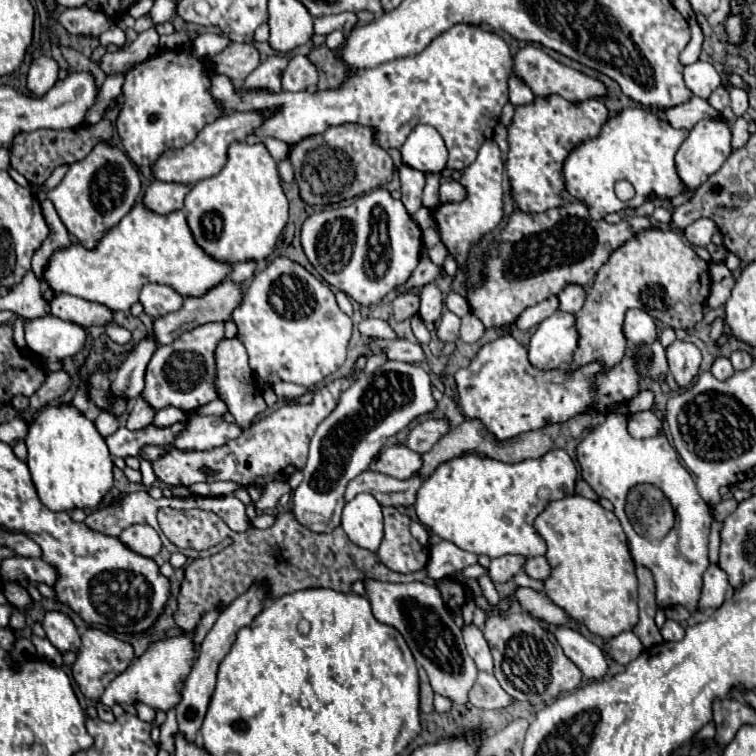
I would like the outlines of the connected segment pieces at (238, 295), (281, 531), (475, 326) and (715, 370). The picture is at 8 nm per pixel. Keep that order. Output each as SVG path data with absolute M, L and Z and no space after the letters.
M223 280L221 284L217 284L215 288L211 288L211 292L205 292L203 296L187 296L181 310L161 316L153 322L153 330L151 336L155 340L157 346L163 344L171 344L175 338L179 338L183 332L189 332L191 328L197 328L201 324L209 324L209 322L227 322L231 318L231 312L241 304L243 300L243 292L239 284L233 284L231 280Z
M279 512L277 522L267 528L249 528L245 532L231 534L233 544L225 550L209 556L193 560L185 566L185 578L181 582L181 590L177 596L177 612L173 614L173 620L179 628L191 632L199 624L199 620L215 608L215 604L231 604L239 594L243 594L255 580L265 578L269 582L269 600L279 598L289 592L305 590L305 588L331 588L337 592L351 592L351 584L355 580L373 578L383 582L423 582L423 584L435 584L439 588L445 604L449 610L457 612L463 608L467 600L473 598L473 592L467 584L463 584L455 576L447 576L443 580L431 580L427 576L427 568L421 568L419 572L399 574L391 572L385 564L379 562L375 552L367 552L359 546L355 546L347 534L341 530L333 530L331 534L315 534L309 528L301 526L291 512Z
M467 314L465 318L463 318L463 324L461 324L461 340L463 342L469 342L469 344L473 344L473 342L477 342L481 336L483 336L483 332L485 332L485 326L483 326L483 322L475 316L475 314Z
M719 356L719 358L713 362L713 366L711 366L711 374L713 374L717 380L727 380L727 378L731 378L731 376L735 374L735 370L733 370L733 366L731 366L731 360L725 358L725 356Z

